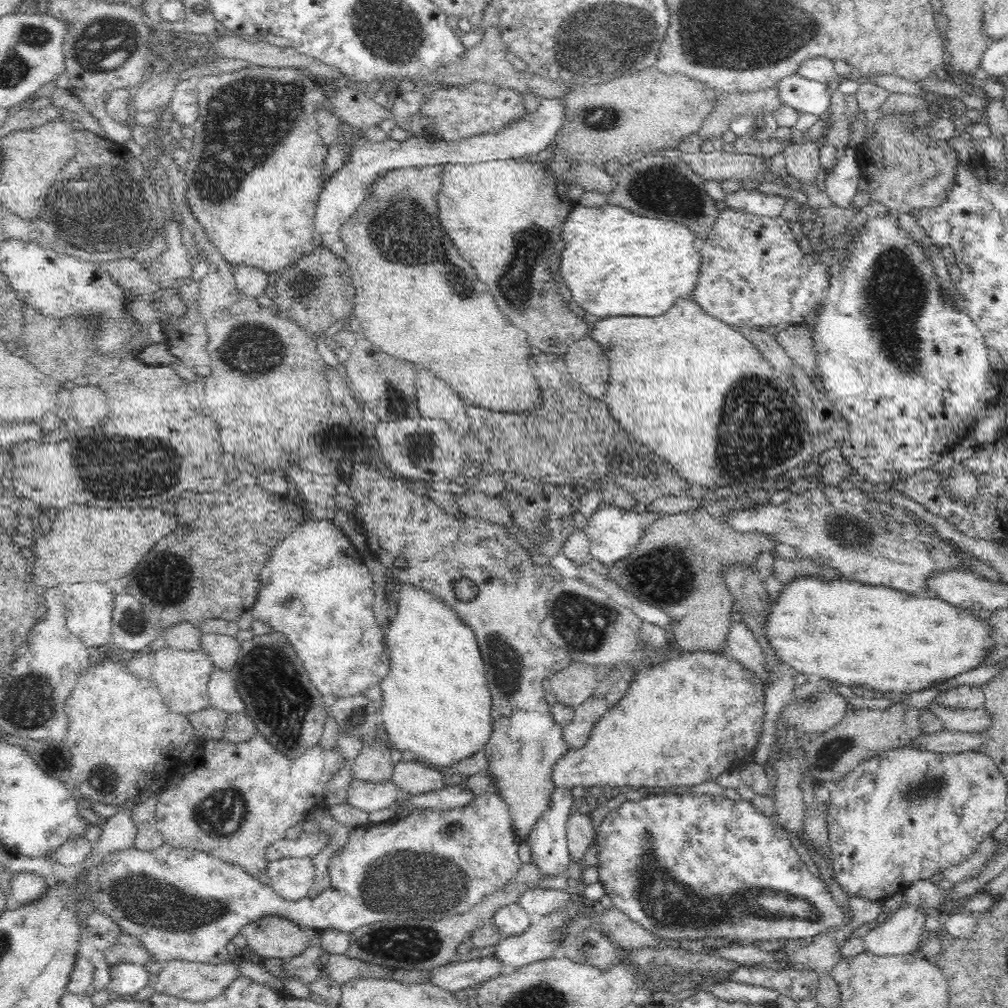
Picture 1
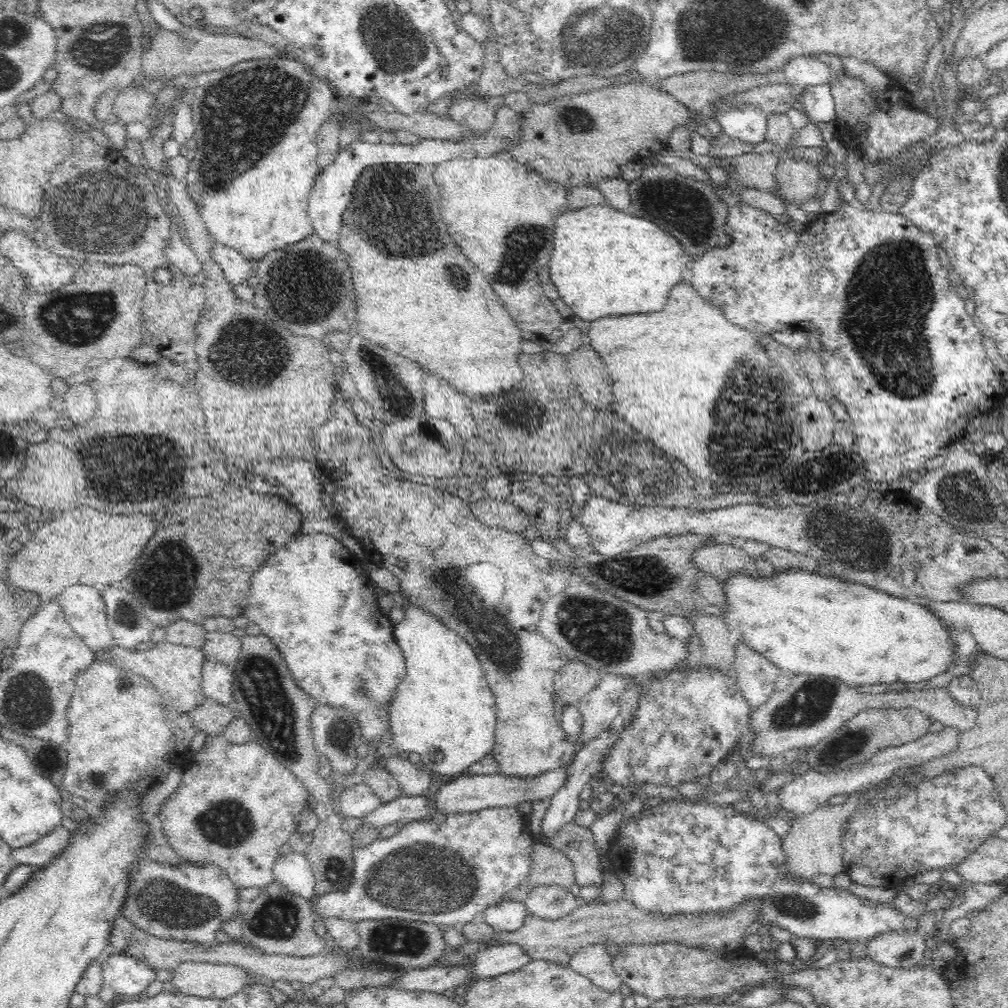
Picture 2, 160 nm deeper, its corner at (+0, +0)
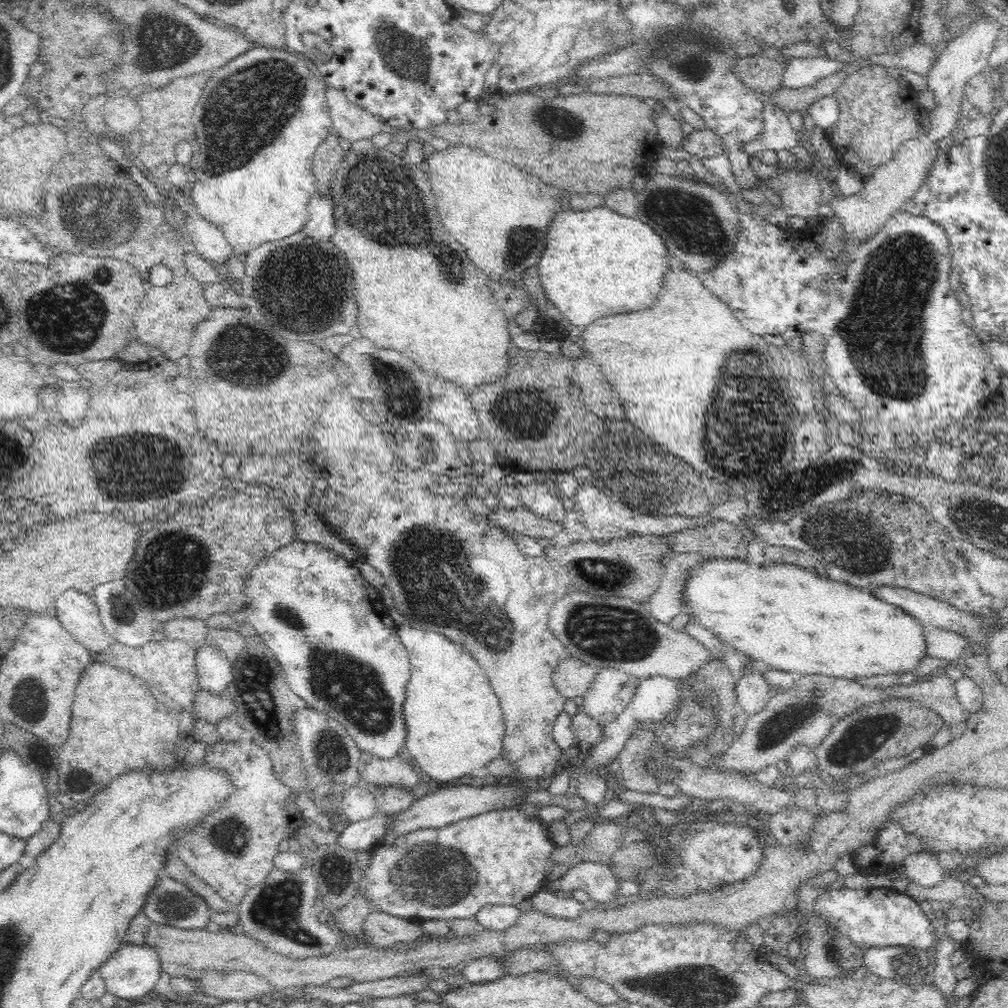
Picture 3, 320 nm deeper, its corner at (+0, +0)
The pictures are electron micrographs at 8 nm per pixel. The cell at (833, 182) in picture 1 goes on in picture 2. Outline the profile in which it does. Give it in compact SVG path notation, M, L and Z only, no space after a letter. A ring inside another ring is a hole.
M841 200L840 208L836 212L814 218L810 224L813 226L814 232L820 236L816 236L816 240L804 240L804 232L802 232L800 242L798 242L798 236L794 236L796 244L790 246L790 250L782 254L782 219L748 203L737 203L728 208L728 218L724 224L724 231L730 235L731 242L726 246L716 246L716 248L700 254L695 259L688 278L705 301L720 307L724 317L733 325L745 328L751 333L771 334L772 332L787 330L808 331L807 329L810 328L811 324L820 330L823 347L820 357L824 368L826 368L825 377L828 378L832 392L836 394L836 400L842 402L844 408L852 416L852 424L849 424L849 428L856 437L852 449L866 460L866 482L891 483L898 478L908 476L912 471L918 471L920 468L925 469L926 462L930 458L934 458L934 456L938 456L948 449L944 448L948 442L956 442L966 434L970 420L984 416L984 414L990 414L1005 398L1005 396L996 396L998 388L1002 388L1000 376L994 371L994 366L982 345L984 334L975 325L973 317L966 313L964 299L960 298L958 293L954 291L954 287L948 279L947 270L942 267L938 255L941 246L940 243L936 242L936 237L932 235L932 232L920 229L900 212L886 212L884 210L877 212L877 210L854 207L844 200ZM798 246L804 246L802 254L798 254ZM806 248L814 250L814 256L806 256ZM888 340L892 340L892 342L888 342Z

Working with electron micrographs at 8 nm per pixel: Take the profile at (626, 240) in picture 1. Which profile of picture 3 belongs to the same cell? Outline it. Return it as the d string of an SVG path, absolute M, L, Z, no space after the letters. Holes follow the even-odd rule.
M605 206L582 210L582 212L560 212L552 218L546 236L546 250L538 260L538 276L544 286L545 296L568 318L574 326L588 326L602 316L644 310L654 304L660 292L664 272L670 268L672 256L664 248L664 240L654 230L636 220L624 218Z

